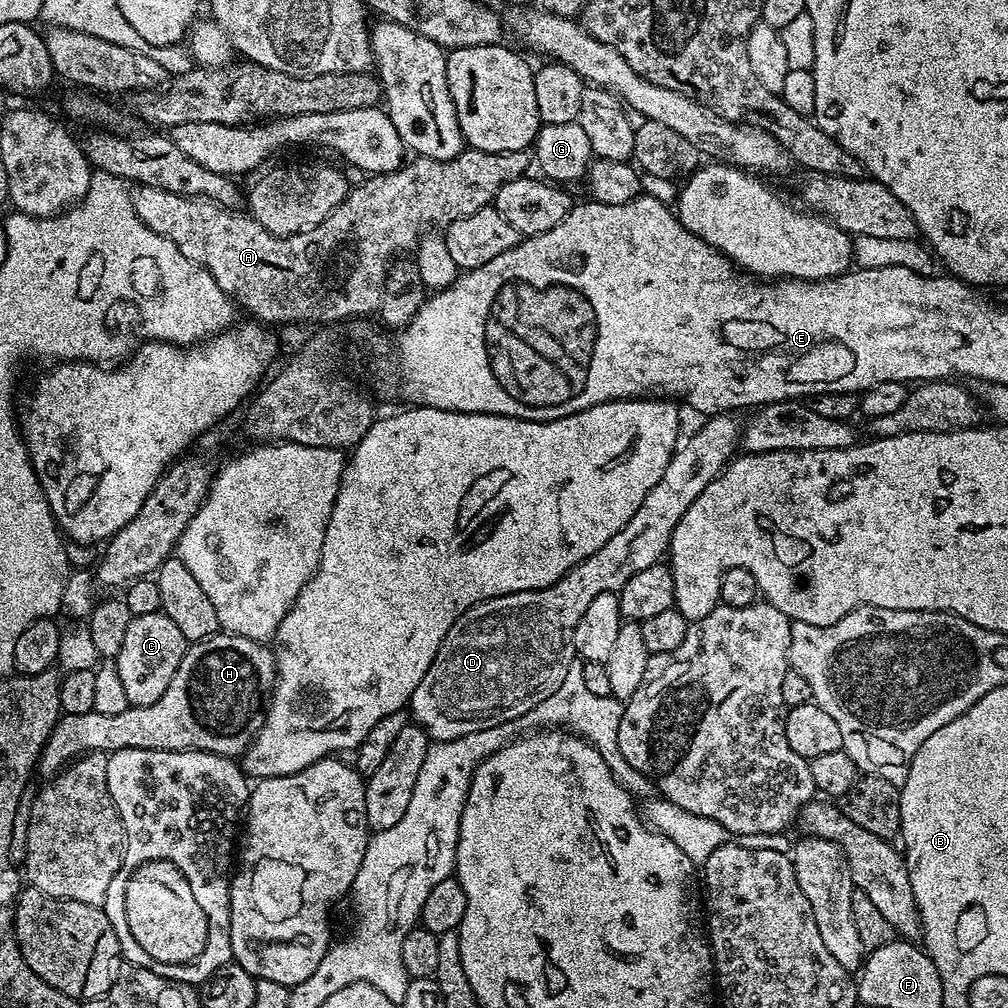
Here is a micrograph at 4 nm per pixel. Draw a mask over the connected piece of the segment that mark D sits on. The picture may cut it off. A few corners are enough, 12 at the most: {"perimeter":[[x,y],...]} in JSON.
{"perimeter":[[707,417],[634,518],[549,588],[481,600],[410,701],[433,741],[518,721],[586,606],[665,559],[742,440]]}

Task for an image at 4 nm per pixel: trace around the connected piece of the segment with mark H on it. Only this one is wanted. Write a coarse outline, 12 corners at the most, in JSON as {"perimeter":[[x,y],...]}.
{"perimeter":[[267,643],[185,651],[166,694],[122,714],[61,715],[56,776],[88,752],[244,751],[275,687]]}

